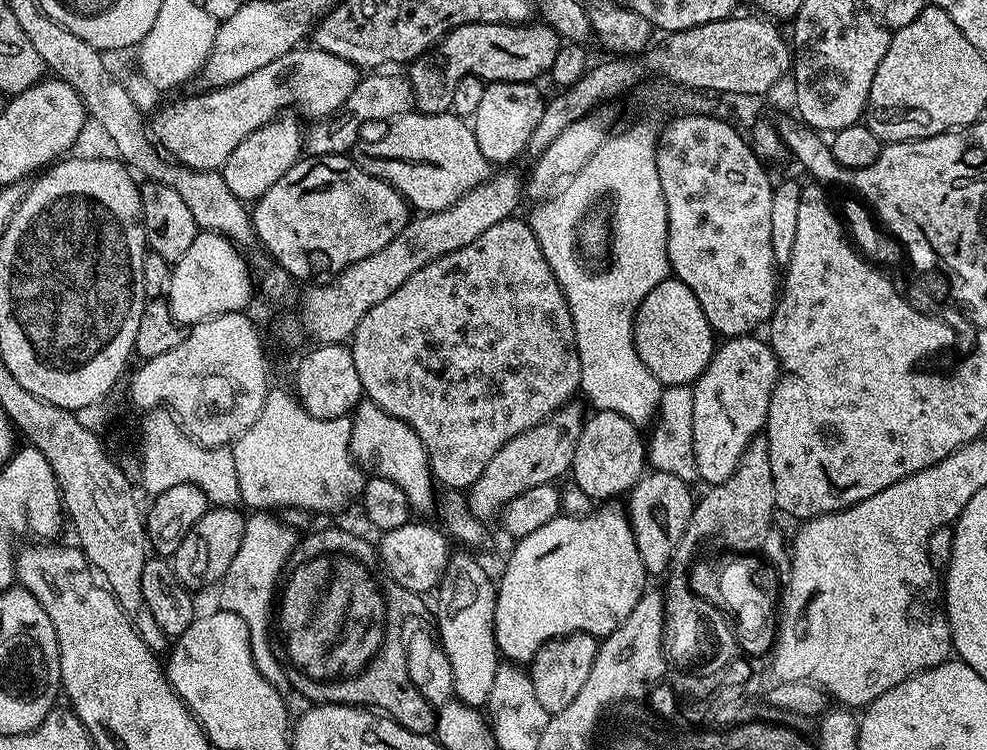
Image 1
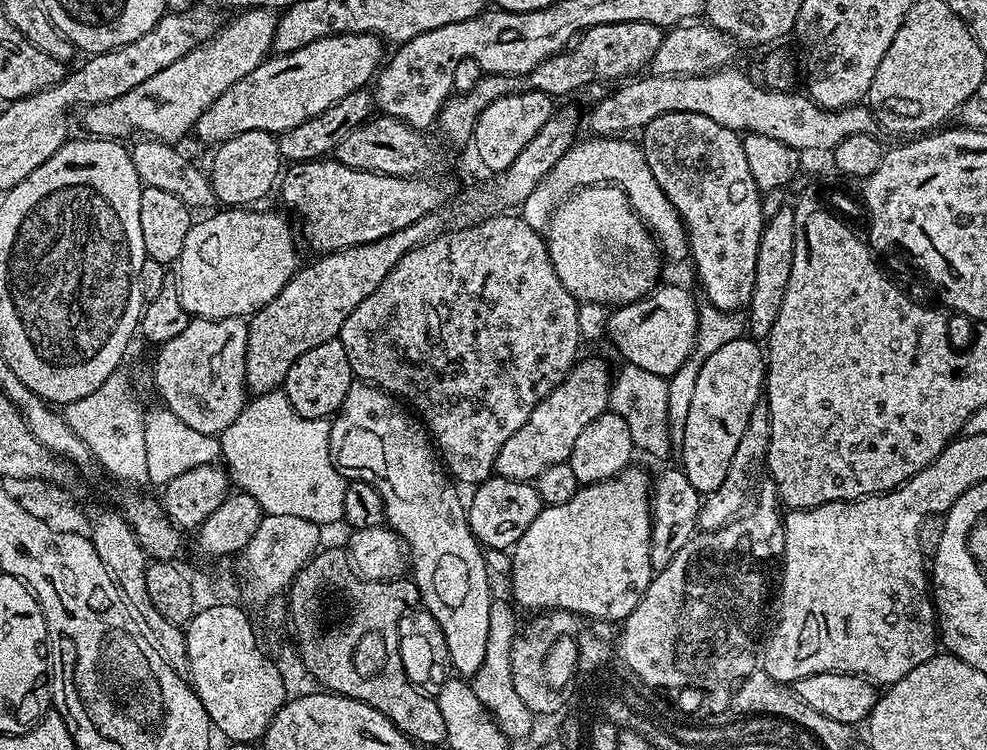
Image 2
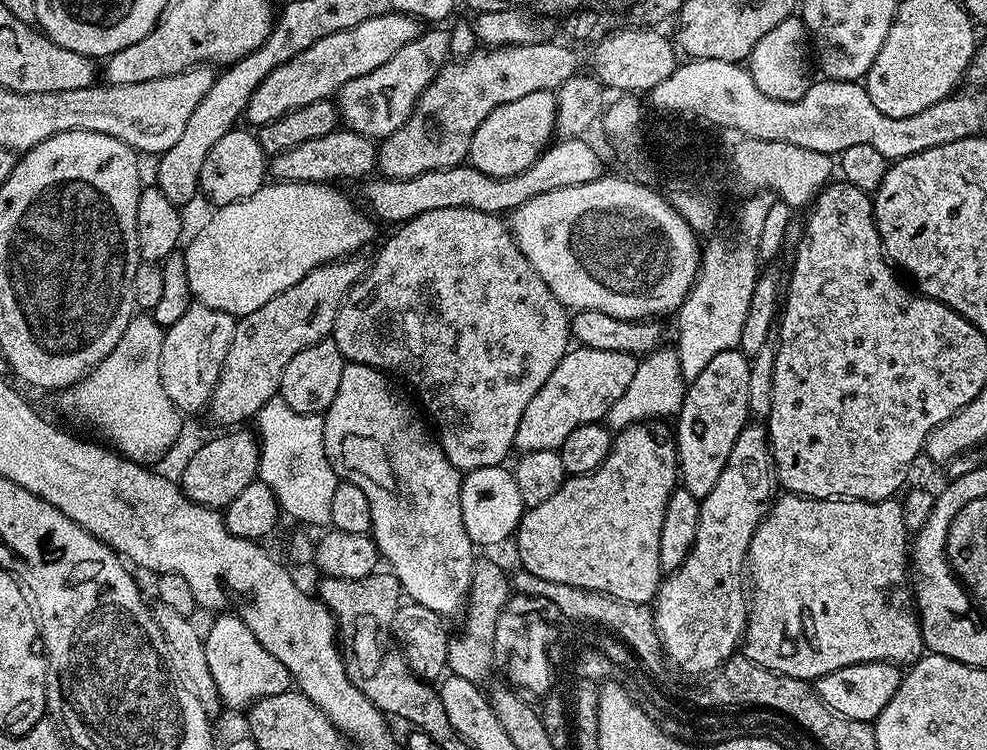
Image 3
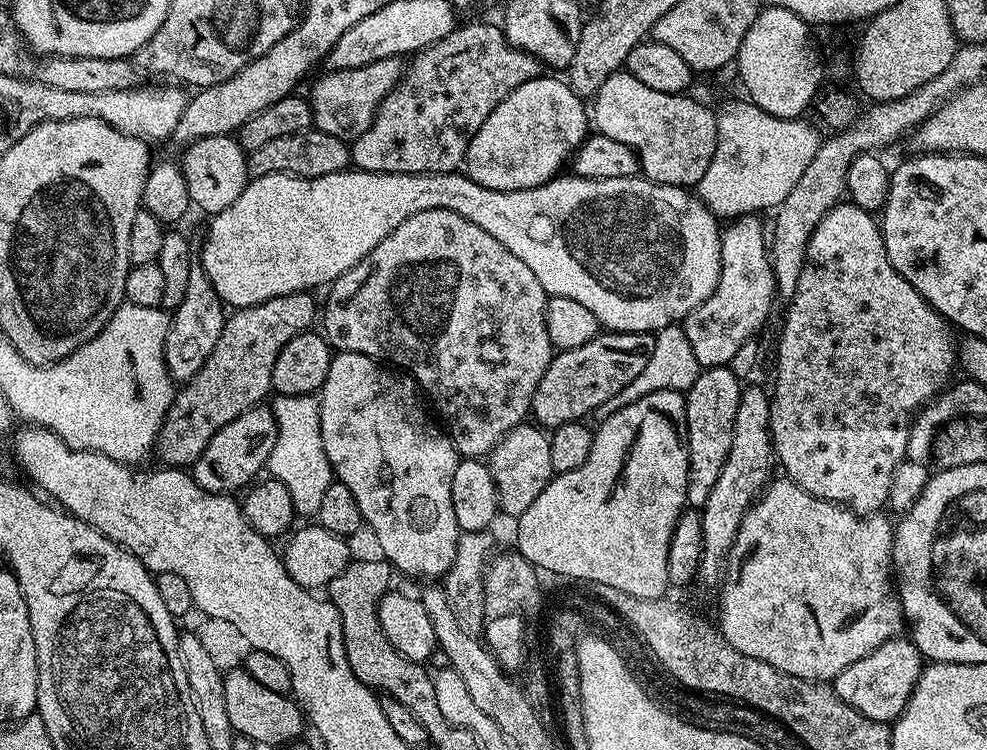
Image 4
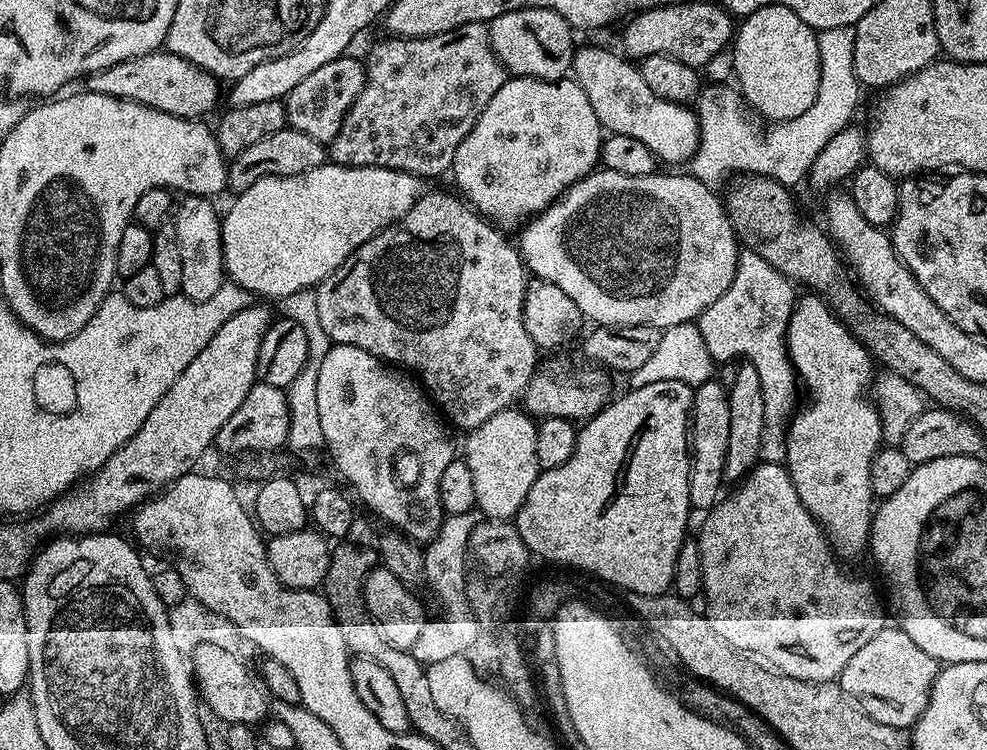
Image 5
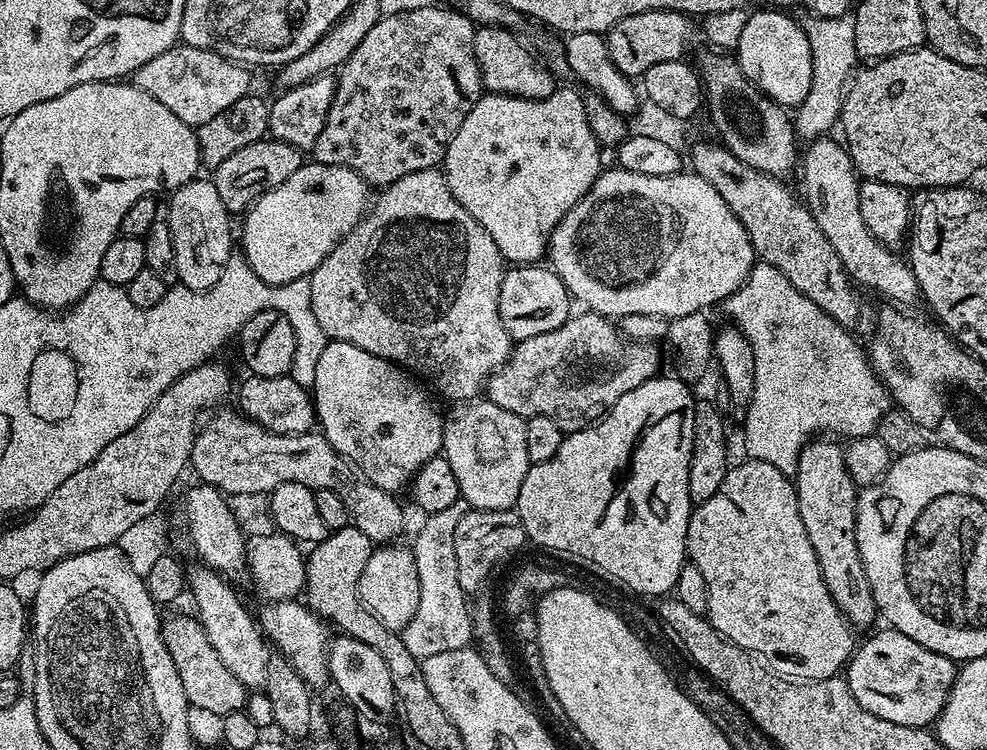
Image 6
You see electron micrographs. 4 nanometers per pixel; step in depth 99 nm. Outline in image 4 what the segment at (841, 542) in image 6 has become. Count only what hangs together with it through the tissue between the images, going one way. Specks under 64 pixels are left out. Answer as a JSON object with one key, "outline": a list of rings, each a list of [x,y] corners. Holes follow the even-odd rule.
{"outline":[[[851,202],[835,204],[822,218],[822,222],[818,222],[808,243],[802,274],[798,274],[798,290],[794,290],[794,298],[787,301],[786,308],[788,313],[784,316],[784,329],[780,332],[780,345],[776,348],[776,385],[770,388],[770,434],[775,459],[779,467],[780,464],[784,467],[783,475],[802,486],[802,490],[823,500],[834,500],[845,508],[851,508],[853,512],[879,513],[888,502],[890,478],[894,476],[897,466],[906,459],[905,452],[914,417],[925,404],[936,399],[941,389],[952,380],[952,367],[955,369],[958,364],[958,340],[952,337],[953,325],[936,309],[931,308],[918,294],[918,290],[914,290],[914,286],[910,286],[910,282],[898,274],[898,270],[894,270],[886,254],[884,233],[877,217]]]}

